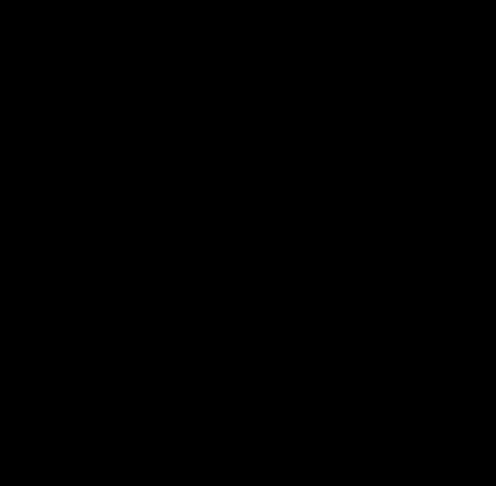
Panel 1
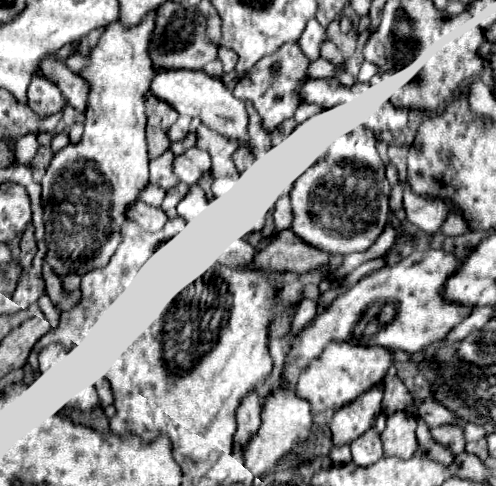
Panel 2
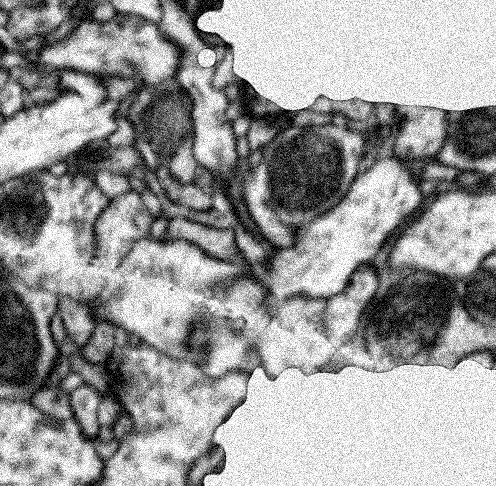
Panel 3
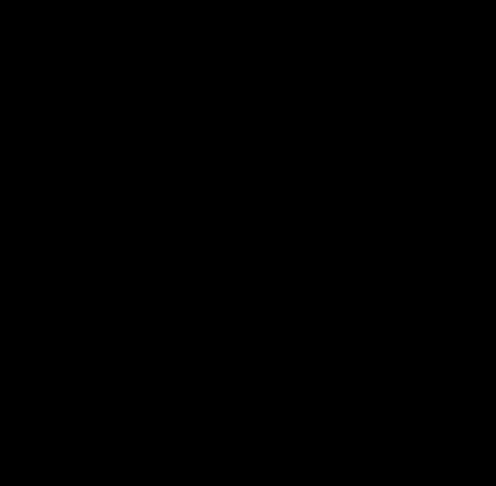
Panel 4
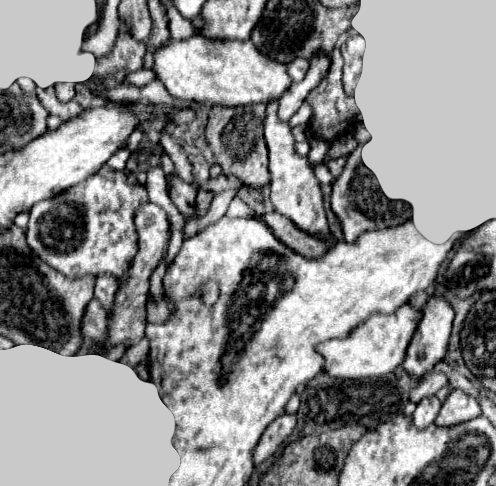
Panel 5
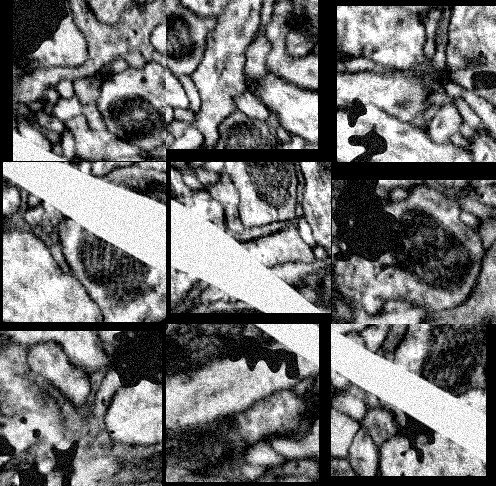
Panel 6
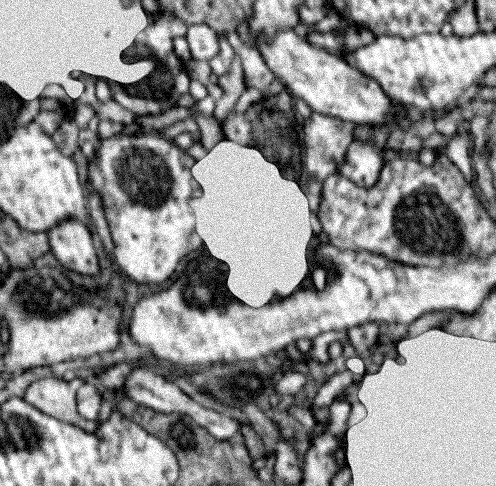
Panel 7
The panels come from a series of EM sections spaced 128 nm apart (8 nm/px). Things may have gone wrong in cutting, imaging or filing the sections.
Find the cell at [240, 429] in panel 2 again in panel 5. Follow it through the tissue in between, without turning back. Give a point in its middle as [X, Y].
[283, 427]

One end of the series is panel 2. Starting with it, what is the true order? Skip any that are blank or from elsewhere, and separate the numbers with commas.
2, 5, 3, 6, 7

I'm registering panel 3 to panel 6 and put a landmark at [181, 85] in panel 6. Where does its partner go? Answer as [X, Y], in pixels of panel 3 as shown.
[224, 52]

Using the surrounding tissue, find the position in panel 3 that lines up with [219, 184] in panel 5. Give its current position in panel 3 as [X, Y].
[167, 187]

